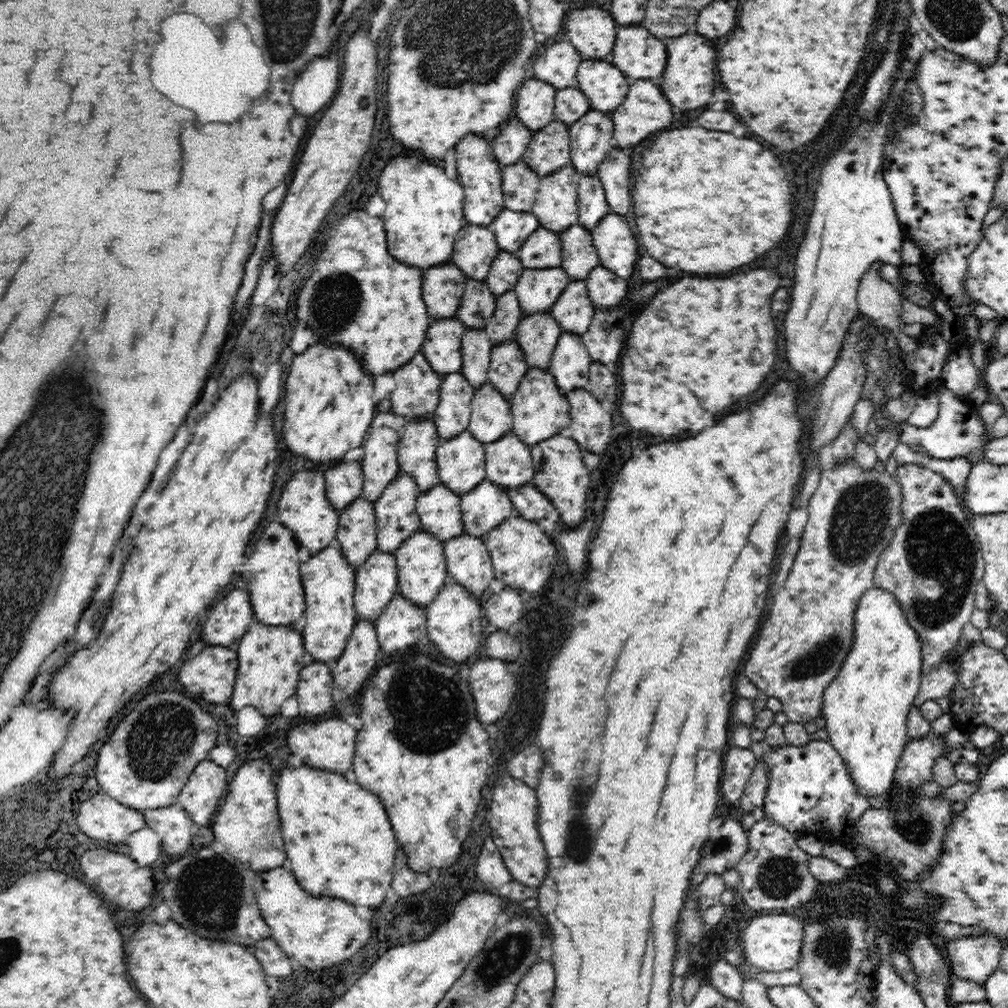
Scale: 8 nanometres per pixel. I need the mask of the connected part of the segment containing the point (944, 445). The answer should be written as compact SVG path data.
M943 387L937 391L939 396L938 419L928 428L918 428L913 425L906 425L900 436L900 443L916 443L923 446L935 459L951 459L958 455L970 455L972 464L976 461L984 461L981 458L982 448L990 441L984 439L983 428L976 417L976 408L969 402L957 398L950 389Z

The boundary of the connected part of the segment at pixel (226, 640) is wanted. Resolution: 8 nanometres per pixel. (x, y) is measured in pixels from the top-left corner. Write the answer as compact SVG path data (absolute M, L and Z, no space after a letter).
M244 586L230 587L211 607L198 634L208 645L234 647L254 620L254 605Z

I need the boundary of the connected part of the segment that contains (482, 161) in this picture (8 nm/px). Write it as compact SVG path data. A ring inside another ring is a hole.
M468 133L455 146L457 152L458 179L464 187L463 213L465 222L479 225L489 225L504 206L504 193L502 193L501 166L496 159L492 145L478 133Z

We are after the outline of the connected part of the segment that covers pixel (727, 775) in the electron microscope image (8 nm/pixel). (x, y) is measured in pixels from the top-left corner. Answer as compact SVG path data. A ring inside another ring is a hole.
M733 747L725 751L722 765L720 792L724 800L737 805L756 767L757 760L749 748Z

